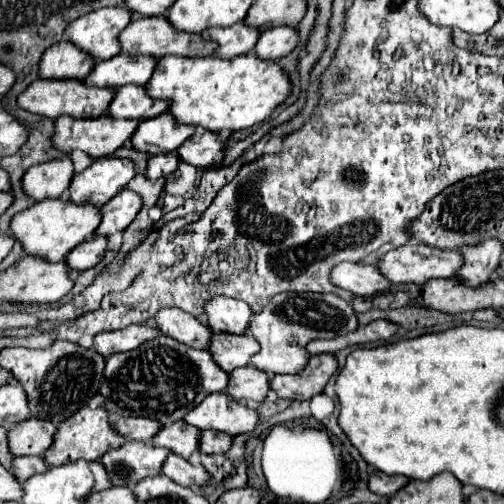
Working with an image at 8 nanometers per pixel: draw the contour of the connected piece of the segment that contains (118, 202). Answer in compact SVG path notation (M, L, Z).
M122 189L116 197L112 197L106 205L102 205L100 211L100 225L94 231L96 237L110 237L114 233L122 233L140 211L142 201L136 197L136 193L130 193L128 189Z

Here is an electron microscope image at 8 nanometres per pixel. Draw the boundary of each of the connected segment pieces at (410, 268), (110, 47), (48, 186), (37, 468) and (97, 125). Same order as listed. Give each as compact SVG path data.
M404 245L388 251L378 269L392 283L418 283L424 285L434 277L456 277L464 257L456 249L438 249L430 245Z
M122 7L96 9L72 21L64 31L64 39L72 41L96 61L112 59L120 53L120 43L116 41L116 35L130 23L130 19L132 13Z
M68 157L32 165L22 177L22 189L32 201L56 199L68 189L68 181L72 179L72 175L74 169Z
M16 457L12 465L12 473L18 477L20 483L28 481L28 477L36 473L44 473L48 469L44 457Z
M62 115L54 121L54 135L50 141L52 141L52 147L56 151L62 151L64 155L72 155L72 151L80 149L90 157L98 159L98 157L108 157L118 147L122 147L128 141L128 137L132 137L136 125L138 121L124 121L124 119L112 121L110 117L104 117L104 115L98 119L72 119L68 115Z

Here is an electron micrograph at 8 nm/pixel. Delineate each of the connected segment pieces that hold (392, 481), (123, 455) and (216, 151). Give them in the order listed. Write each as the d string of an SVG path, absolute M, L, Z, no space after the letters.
M374 469L370 473L370 491L378 493L378 495L386 495L386 497L392 497L396 495L398 489L402 489L404 485L408 485L408 477L404 475L386 475L378 469Z
M126 441L122 447L108 451L102 465L108 469L114 485L134 487L146 477L162 473L162 465L170 455L164 447L154 447L142 441Z
M194 133L190 139L182 143L182 147L176 153L180 161L206 169L212 163L220 163L224 149L226 145L216 133Z

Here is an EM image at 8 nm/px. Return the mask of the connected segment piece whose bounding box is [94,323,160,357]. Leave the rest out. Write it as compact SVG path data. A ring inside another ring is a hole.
M134 323L118 331L104 331L98 333L94 339L94 349L102 353L104 357L120 351L132 351L144 341L150 341L152 337L158 337L160 331L156 327L150 327L146 323Z

